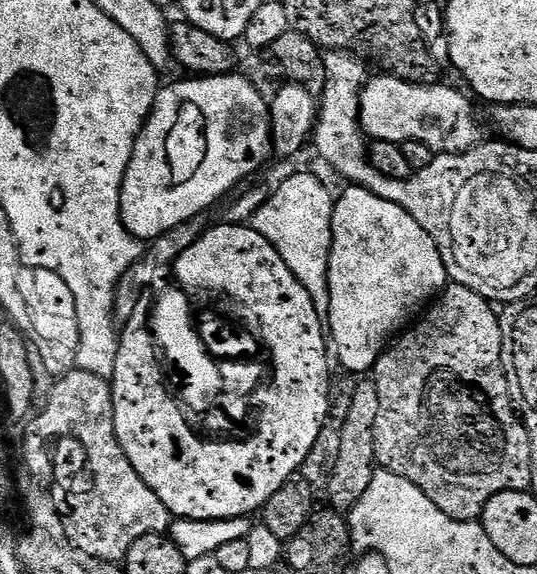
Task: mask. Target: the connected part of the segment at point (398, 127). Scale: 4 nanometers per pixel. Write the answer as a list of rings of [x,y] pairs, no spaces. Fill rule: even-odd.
[[[391,74],[383,75],[369,79],[360,95],[360,126],[365,137],[398,145],[422,142],[433,154],[470,152],[481,143],[476,108],[458,89],[437,82],[411,84]]]

